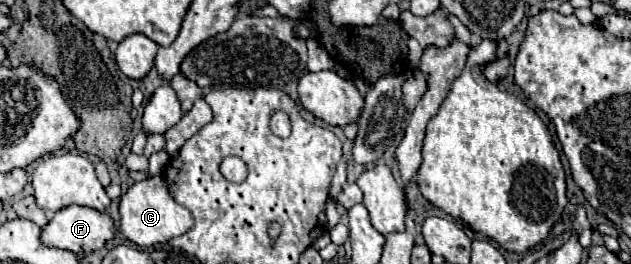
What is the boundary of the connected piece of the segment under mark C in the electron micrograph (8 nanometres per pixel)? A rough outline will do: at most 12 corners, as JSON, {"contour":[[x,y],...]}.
{"contour":[[162,176],[120,198],[120,234],[140,248],[192,228]]}

